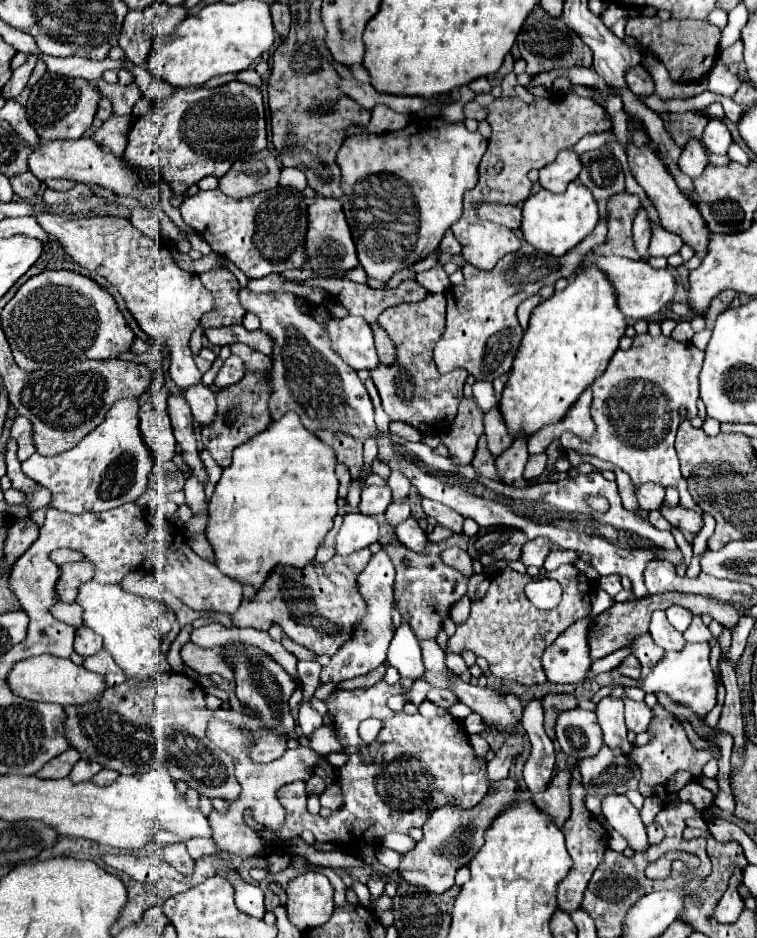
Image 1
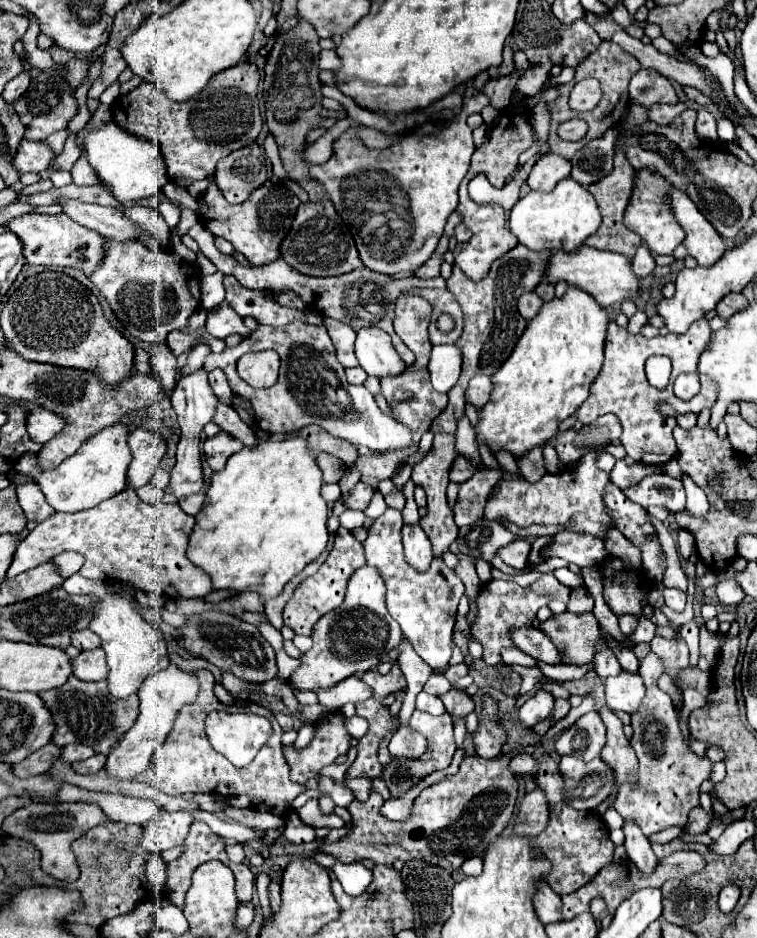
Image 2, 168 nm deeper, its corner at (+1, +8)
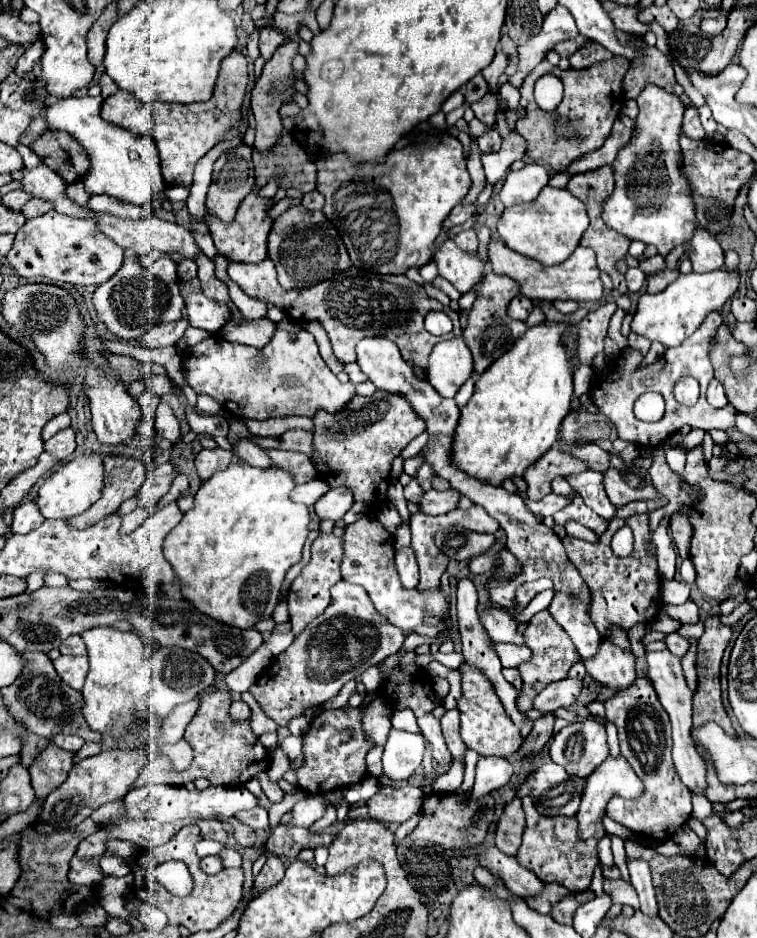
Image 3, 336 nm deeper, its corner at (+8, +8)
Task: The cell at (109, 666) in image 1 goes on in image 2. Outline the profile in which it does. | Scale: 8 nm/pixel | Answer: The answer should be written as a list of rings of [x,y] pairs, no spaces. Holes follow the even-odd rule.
[[[97,647],[93,651],[81,651],[75,659],[71,659],[73,675],[81,681],[103,681],[107,675],[107,663],[103,649]]]

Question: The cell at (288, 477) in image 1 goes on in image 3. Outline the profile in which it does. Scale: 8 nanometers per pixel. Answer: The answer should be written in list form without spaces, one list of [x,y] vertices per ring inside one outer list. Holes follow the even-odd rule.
[[[232,463],[200,485],[194,497],[194,509],[184,513],[182,521],[164,541],[164,557],[184,583],[182,595],[196,605],[198,611],[240,629],[252,629],[258,619],[272,615],[280,583],[286,571],[302,561],[302,549],[310,533],[310,509],[290,499],[294,487],[296,481],[292,473],[276,465],[256,469],[248,463]]]

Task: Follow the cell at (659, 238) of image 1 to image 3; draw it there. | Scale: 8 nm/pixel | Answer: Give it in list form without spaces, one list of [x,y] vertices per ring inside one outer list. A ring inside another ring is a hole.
[[[648,83],[638,95],[638,117],[634,137],[620,149],[614,167],[616,189],[604,205],[604,223],[630,237],[654,245],[660,255],[668,255],[674,247],[686,243],[696,229],[692,191],[680,173],[680,125],[682,101],[658,85]]]

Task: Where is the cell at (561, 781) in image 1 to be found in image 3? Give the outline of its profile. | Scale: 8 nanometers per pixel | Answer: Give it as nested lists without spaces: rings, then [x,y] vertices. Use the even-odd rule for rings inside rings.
[[[512,799],[506,807],[504,813],[498,821],[496,829],[496,847],[506,853],[506,855],[516,855],[520,843],[522,843],[522,833],[524,833],[526,817],[520,799]]]

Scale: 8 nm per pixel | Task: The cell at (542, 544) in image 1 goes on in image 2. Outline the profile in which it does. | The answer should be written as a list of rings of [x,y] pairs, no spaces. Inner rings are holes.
[[[517,539],[517,541],[501,547],[501,549],[497,551],[497,557],[499,557],[505,565],[521,571],[521,569],[525,569],[525,565],[527,565],[529,551],[531,551],[531,545],[529,545],[527,541],[523,541],[523,539]]]

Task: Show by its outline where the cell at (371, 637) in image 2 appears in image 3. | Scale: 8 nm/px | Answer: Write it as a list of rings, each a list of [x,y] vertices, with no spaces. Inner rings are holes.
[[[342,579],[332,587],[332,603],[328,609],[278,655],[268,671],[250,687],[250,693],[270,719],[286,725],[292,717],[302,715],[306,707],[326,703],[344,683],[396,653],[404,639],[406,635],[374,609],[368,593],[360,585]]]

